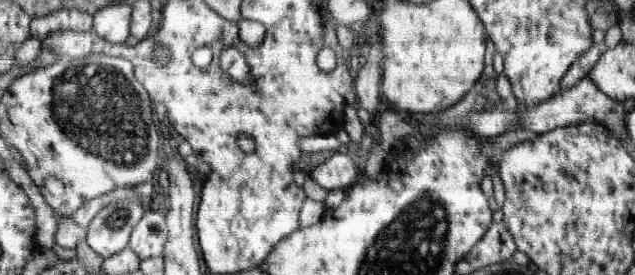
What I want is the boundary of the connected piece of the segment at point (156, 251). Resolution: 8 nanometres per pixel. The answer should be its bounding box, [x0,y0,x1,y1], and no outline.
[129,211,170,259]

